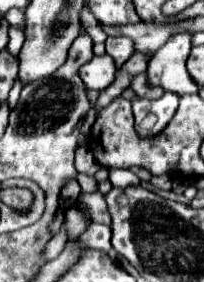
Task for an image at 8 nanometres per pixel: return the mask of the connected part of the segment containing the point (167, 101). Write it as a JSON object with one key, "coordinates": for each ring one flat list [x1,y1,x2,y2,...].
{"coordinates":[[164,93,158,101,148,101,142,97,132,101,132,109,136,117,136,125,134,125,136,133,142,139,158,135,168,125,168,121,174,117,178,99,180,97,174,93]]}

